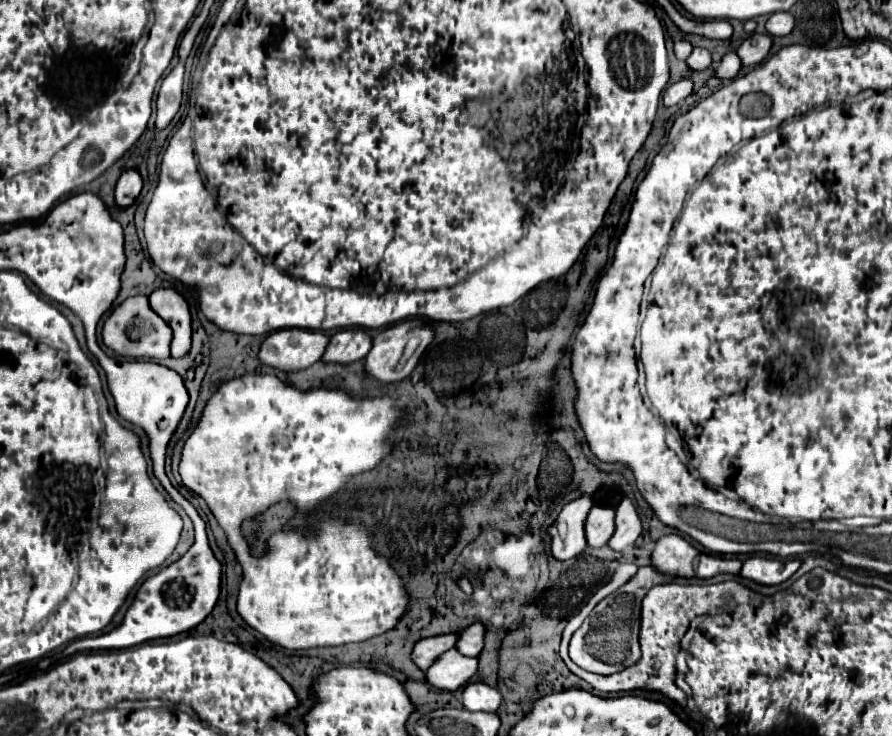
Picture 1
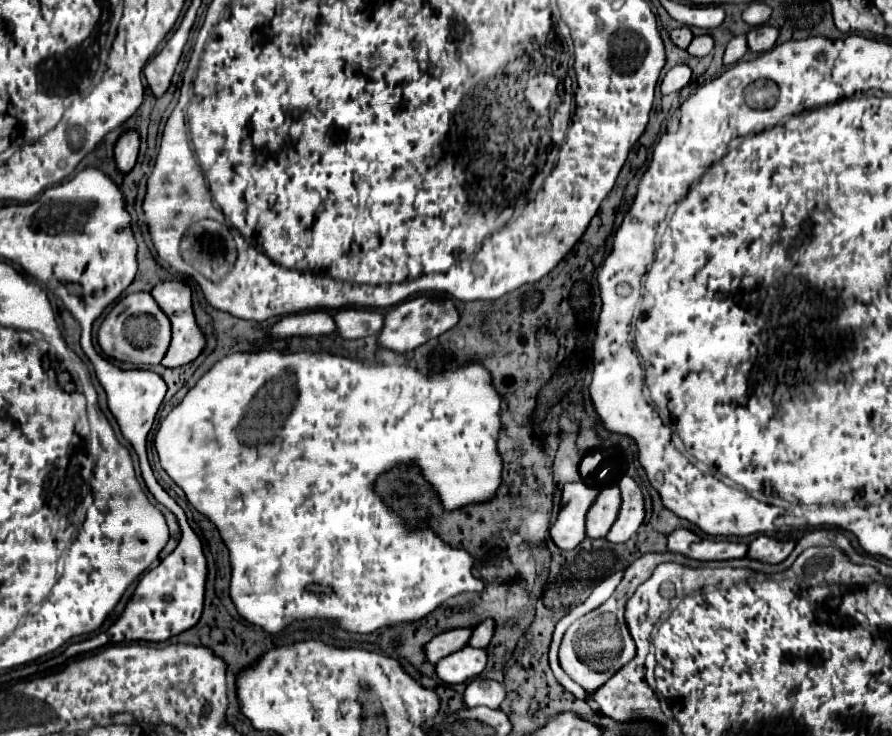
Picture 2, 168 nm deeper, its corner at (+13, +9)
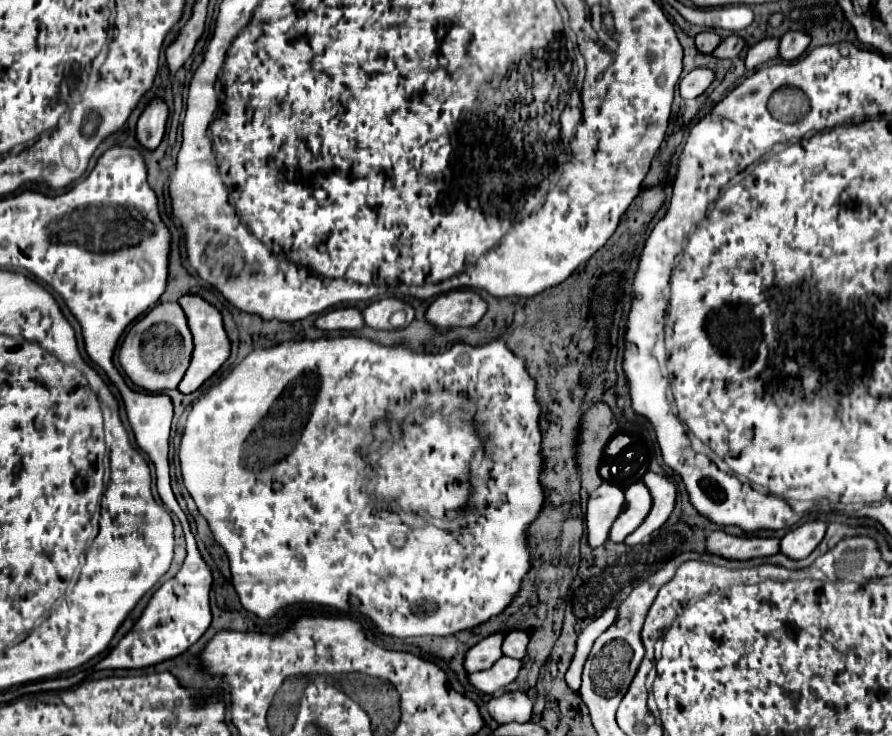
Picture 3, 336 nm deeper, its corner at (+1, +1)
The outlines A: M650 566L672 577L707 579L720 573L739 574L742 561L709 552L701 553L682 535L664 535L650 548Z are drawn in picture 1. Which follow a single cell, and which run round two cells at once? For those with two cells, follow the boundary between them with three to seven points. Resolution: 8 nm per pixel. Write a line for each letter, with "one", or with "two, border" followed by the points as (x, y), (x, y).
A: one

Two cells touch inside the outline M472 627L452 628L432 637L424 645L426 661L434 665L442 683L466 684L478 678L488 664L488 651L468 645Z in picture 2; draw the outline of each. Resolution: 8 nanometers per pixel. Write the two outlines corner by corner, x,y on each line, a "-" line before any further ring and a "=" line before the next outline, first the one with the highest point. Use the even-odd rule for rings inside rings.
457,627
432,637
432,640
424,645
426,661
434,665
442,658
459,652
462,648
467,647
471,635
472,627
=
467,645
459,652
439,660
437,664
434,664
434,669
436,676
442,683
459,685
480,677
487,664
487,649
474,648
471,645

